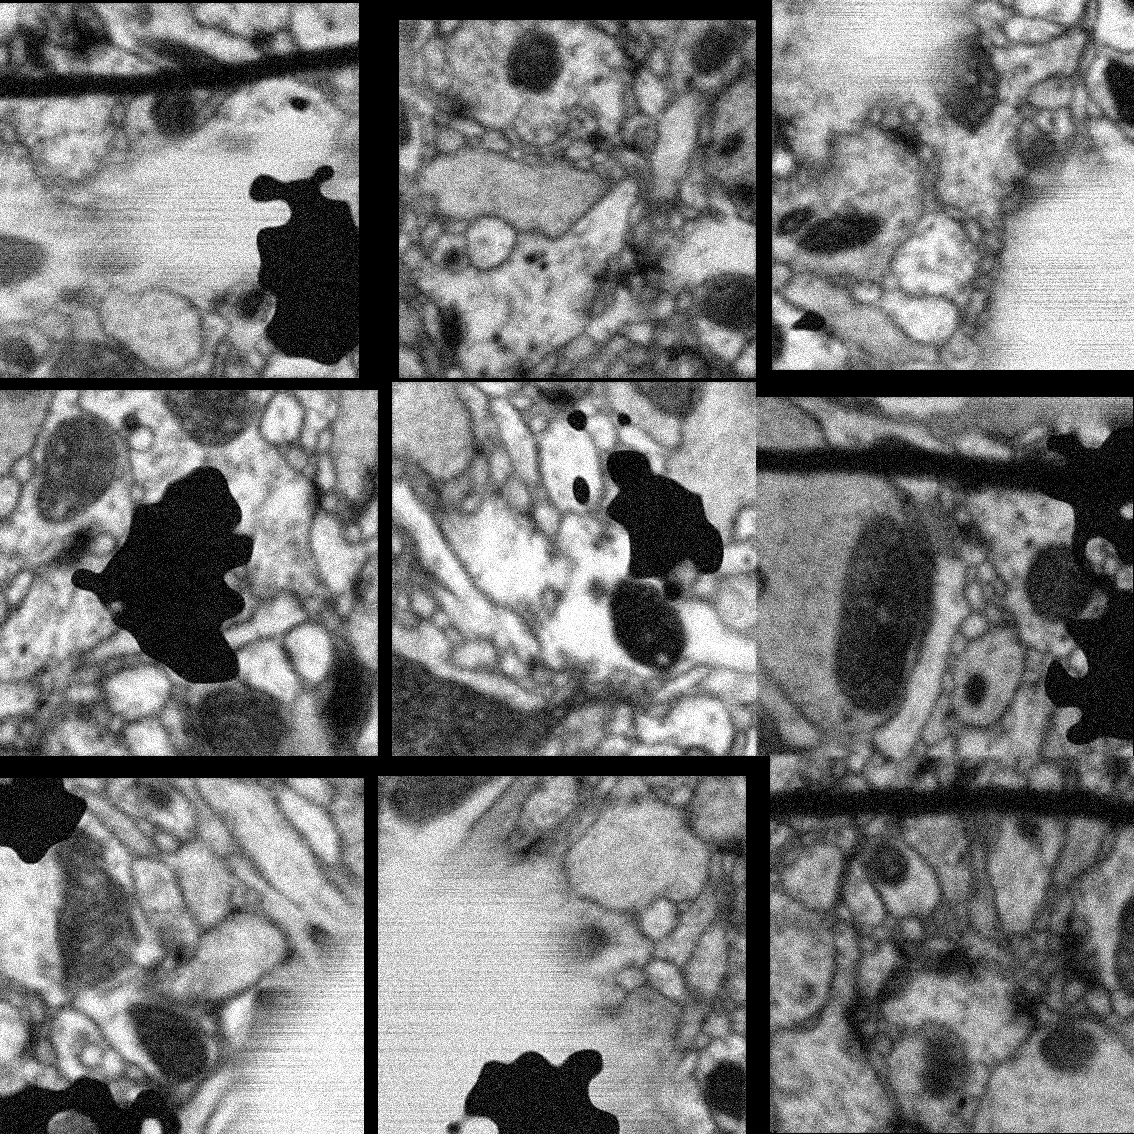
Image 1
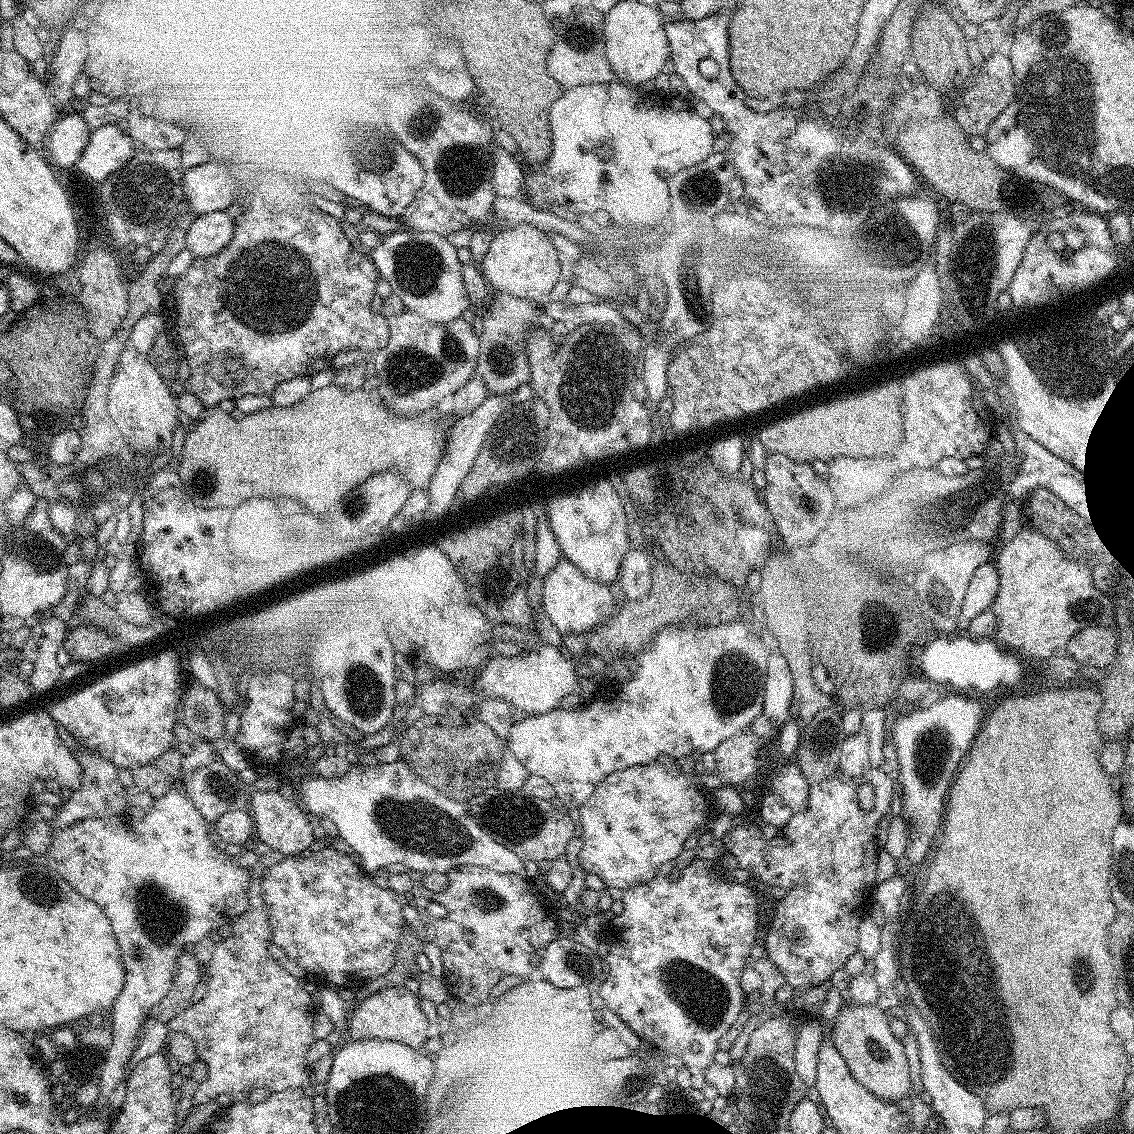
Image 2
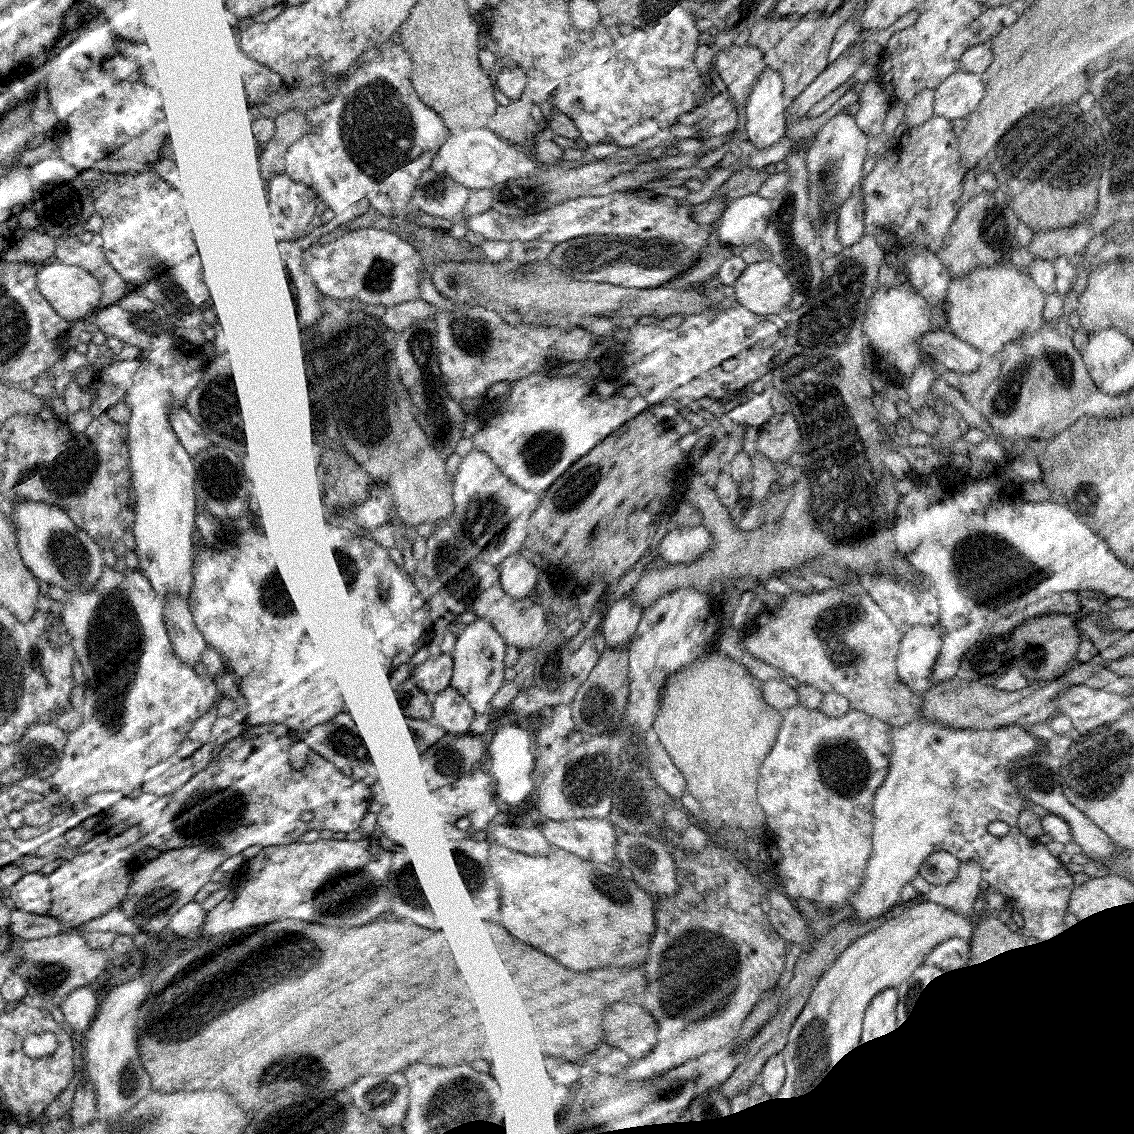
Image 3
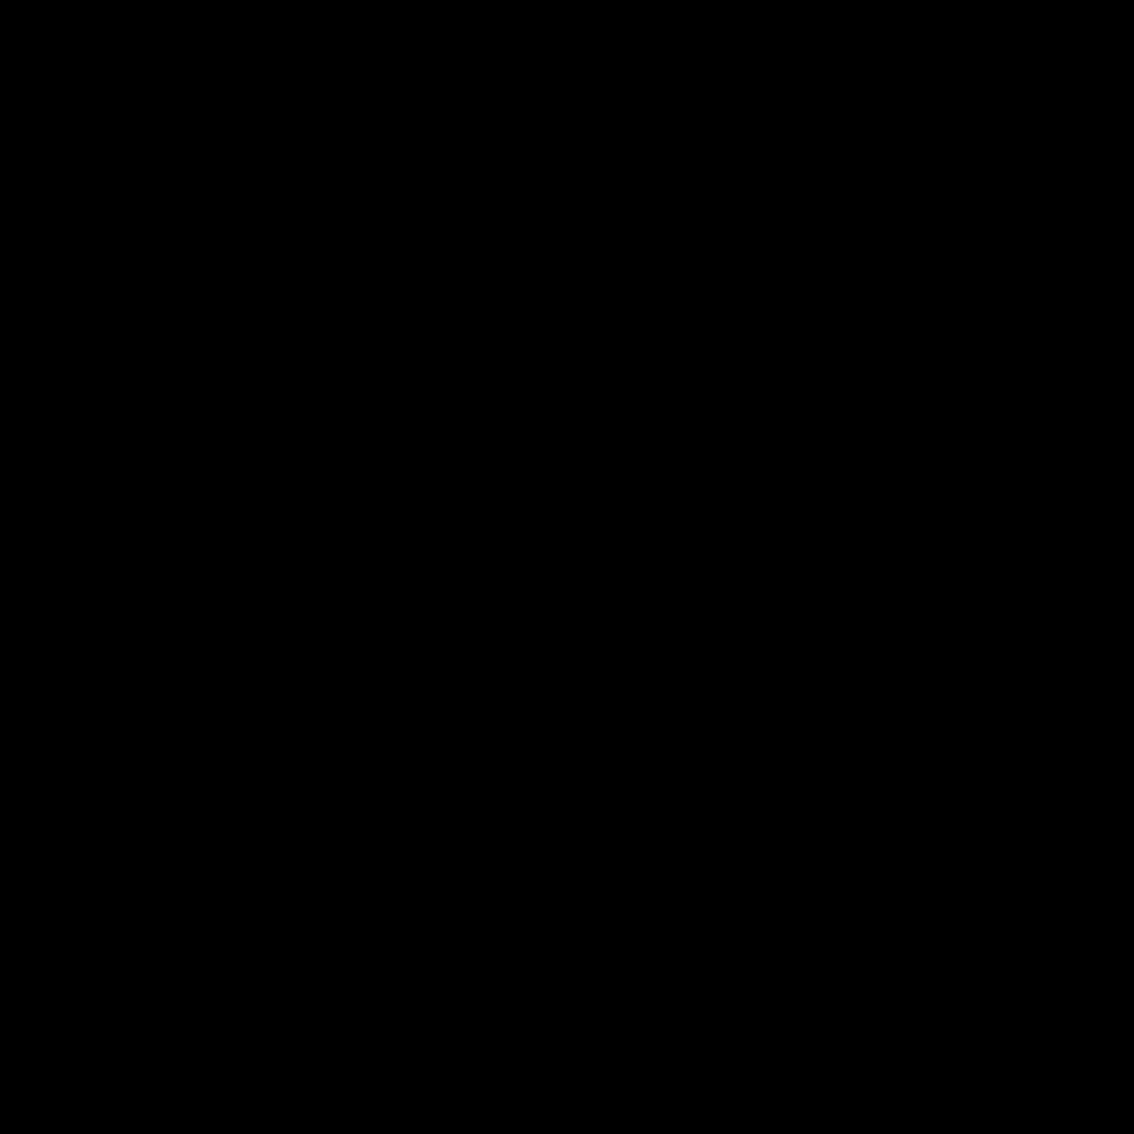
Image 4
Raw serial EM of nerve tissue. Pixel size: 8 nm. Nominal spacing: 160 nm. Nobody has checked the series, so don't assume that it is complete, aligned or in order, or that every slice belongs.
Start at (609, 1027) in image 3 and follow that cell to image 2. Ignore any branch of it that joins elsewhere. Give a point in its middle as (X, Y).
(1094, 647)

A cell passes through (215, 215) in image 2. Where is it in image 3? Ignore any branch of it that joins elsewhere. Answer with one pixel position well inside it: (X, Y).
(741, 69)

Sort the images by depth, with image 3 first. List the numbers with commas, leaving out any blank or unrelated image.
3, 1, 2

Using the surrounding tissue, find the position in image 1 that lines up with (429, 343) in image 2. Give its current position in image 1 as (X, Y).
(1132, 71)

